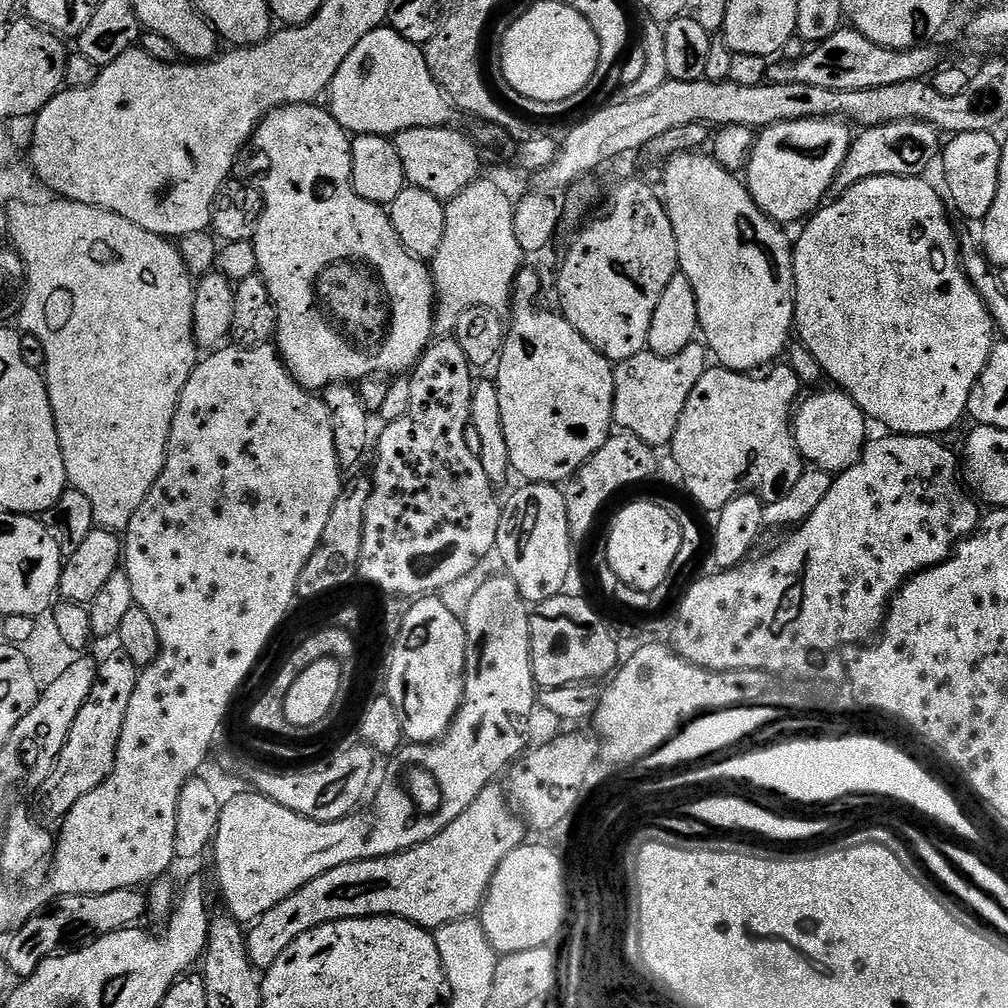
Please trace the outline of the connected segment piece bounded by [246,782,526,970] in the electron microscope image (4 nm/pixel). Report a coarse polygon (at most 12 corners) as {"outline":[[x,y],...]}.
{"outline":[[496,782],[397,856],[326,870],[247,929],[267,970],[326,922],[475,917],[526,840]]}

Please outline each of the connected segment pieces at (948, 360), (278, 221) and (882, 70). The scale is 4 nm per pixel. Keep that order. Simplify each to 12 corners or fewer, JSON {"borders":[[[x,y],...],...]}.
{"borders":[[[918,176],[792,249],[799,343],[897,436],[948,432],[998,333]],[[319,103],[256,129],[258,274],[309,390],[411,373],[432,269]],[[841,26],[771,83],[874,90],[924,80],[939,43],[899,52]]]}

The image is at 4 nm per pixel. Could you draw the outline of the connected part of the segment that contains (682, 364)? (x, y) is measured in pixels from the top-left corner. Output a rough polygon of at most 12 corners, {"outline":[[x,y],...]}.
{"outline":[[700,342],[612,369],[615,427],[671,445],[709,367]]}

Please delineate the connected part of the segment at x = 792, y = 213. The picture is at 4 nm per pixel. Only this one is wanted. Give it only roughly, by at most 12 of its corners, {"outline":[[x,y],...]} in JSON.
{"outline":[[839,118],[755,137],[748,192],[781,226],[807,221],[852,148]]}

